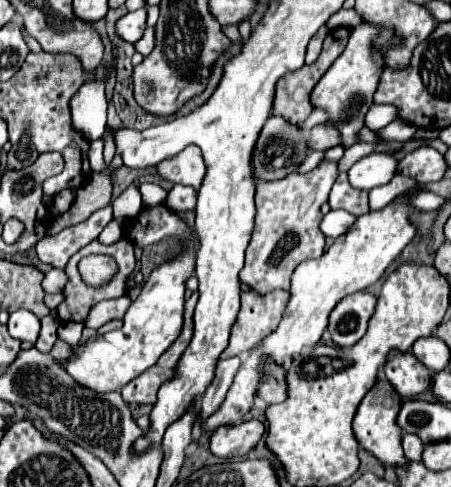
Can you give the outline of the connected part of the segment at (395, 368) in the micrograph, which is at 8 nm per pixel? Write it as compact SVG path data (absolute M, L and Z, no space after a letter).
M401 350L389 352L385 376L403 398L413 398L431 384L431 372L411 352Z

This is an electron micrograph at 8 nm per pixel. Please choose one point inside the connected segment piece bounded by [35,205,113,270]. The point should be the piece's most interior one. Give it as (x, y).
(71, 239)

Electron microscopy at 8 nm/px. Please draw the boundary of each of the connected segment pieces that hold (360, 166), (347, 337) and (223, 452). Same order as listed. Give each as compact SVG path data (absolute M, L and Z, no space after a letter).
M373 152L349 168L347 172L349 184L359 190L371 190L375 186L383 186L395 176L395 166L397 160L391 158L389 154Z
M359 292L341 300L333 308L327 326L333 344L341 348L357 344L367 330L367 322L373 316L373 310L375 310L375 296L369 292Z
M249 420L225 428L217 428L209 438L209 452L219 458L235 458L249 454L263 434L259 420Z

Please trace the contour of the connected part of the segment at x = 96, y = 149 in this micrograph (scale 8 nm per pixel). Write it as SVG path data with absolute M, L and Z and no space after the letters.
M93 140L91 142L89 162L91 162L93 172L101 172L105 168L105 160L103 160L103 140Z

